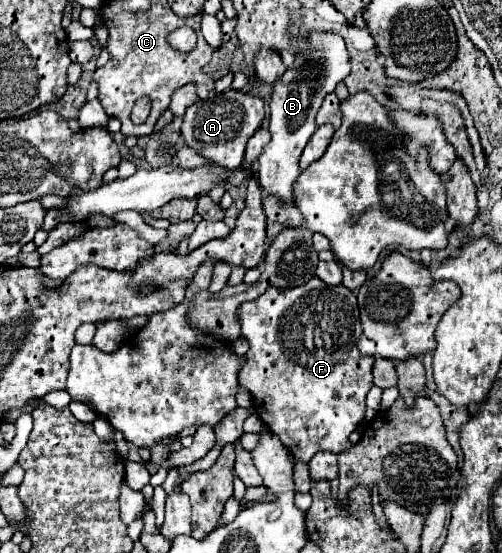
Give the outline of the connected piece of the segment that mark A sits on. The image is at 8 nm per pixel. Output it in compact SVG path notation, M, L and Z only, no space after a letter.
M229 89L225 93L219 93L213 101L193 103L183 117L181 135L187 143L187 147L197 151L201 157L205 157L217 165L223 165L227 169L235 169L243 163L245 145L247 145L249 137L261 127L263 117L265 117L265 109L263 109L263 101L259 97Z

